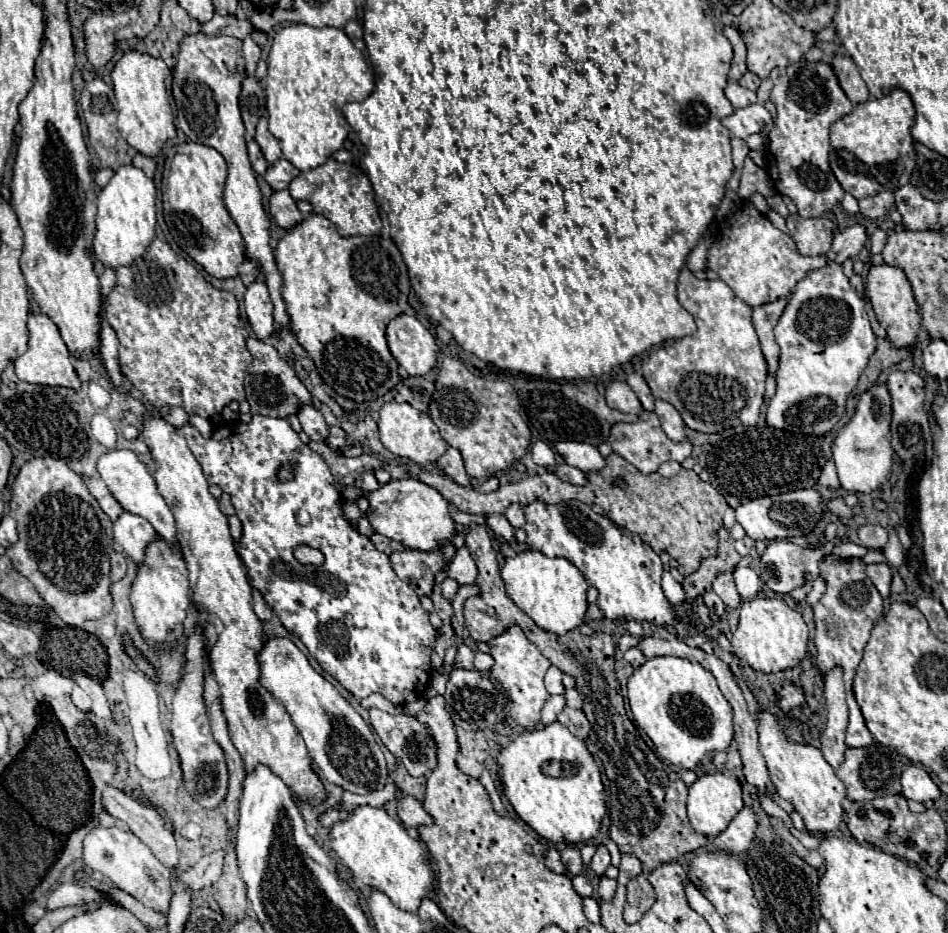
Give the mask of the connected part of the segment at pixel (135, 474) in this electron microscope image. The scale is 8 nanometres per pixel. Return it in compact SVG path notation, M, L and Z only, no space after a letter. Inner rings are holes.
M112 450L108 454L104 454L98 460L98 472L102 476L102 480L108 484L112 496L120 502L120 506L136 516L146 518L154 530L158 532L158 536L162 540L166 540L168 544L176 542L176 528L174 528L174 516L170 512L170 508L166 506L164 498L158 494L156 490L156 482L152 478L152 474L146 470L146 466L136 458L136 454L132 450Z

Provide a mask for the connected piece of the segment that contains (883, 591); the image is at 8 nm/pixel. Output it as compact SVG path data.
M882 562L882 564L868 564L866 566L866 574L874 582L874 586L878 588L880 596L888 598L890 596L890 582L892 582L890 566L886 562Z

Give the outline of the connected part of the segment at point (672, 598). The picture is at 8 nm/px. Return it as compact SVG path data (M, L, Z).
M664 570L664 574L662 574L662 590L664 590L668 602L678 604L678 602L684 602L684 600L686 600L686 592L684 592L682 584L676 582L676 580L670 576L670 572L666 572L666 570Z

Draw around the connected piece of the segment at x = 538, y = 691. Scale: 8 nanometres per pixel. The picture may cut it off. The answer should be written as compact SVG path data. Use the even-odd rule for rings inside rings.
M512 626L510 630L506 630L506 634L492 638L488 644L490 644L492 658L496 660L490 674L512 698L510 718L514 718L516 724L520 724L524 728L538 726L540 710L546 704L546 700L550 698L550 694L544 688L544 682L542 682L546 670L550 668L550 662L536 650L536 646L530 640L526 640L526 636L522 634L522 630L518 626Z

